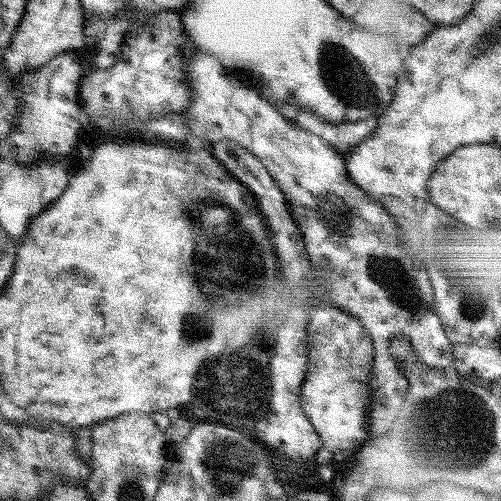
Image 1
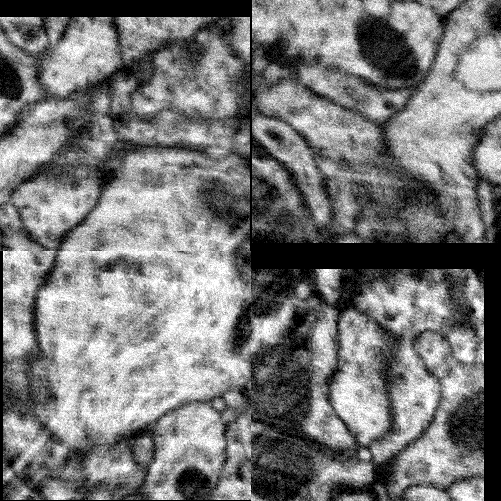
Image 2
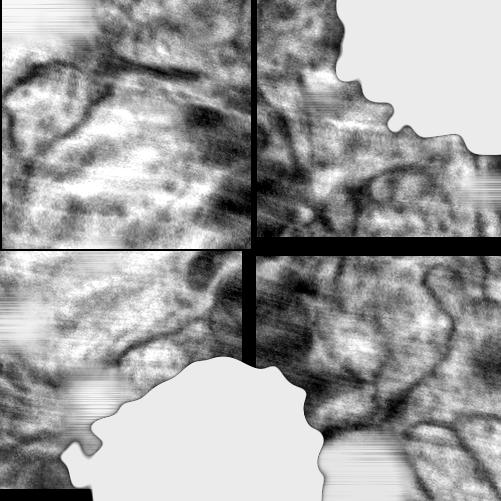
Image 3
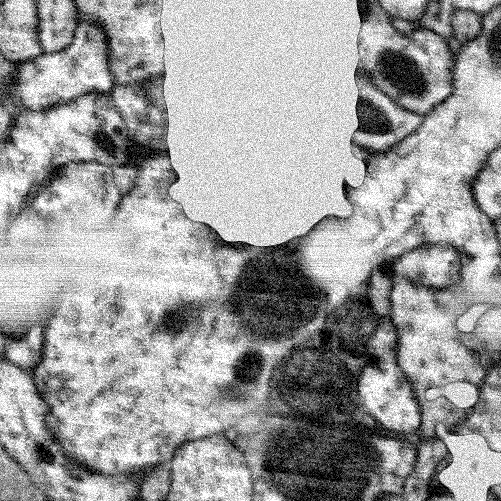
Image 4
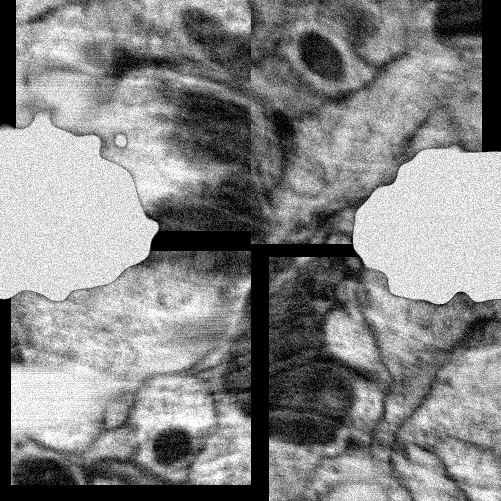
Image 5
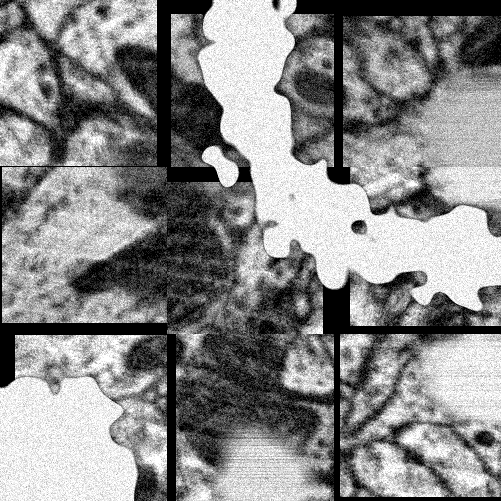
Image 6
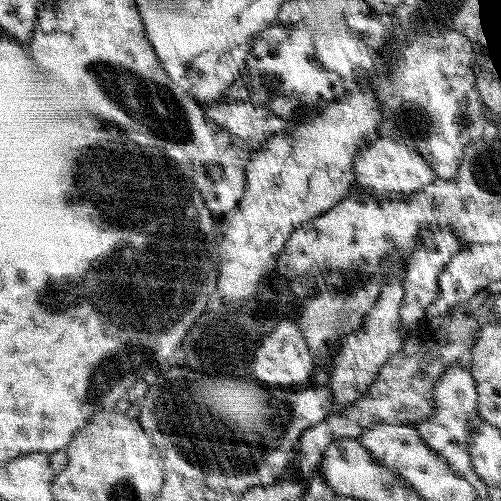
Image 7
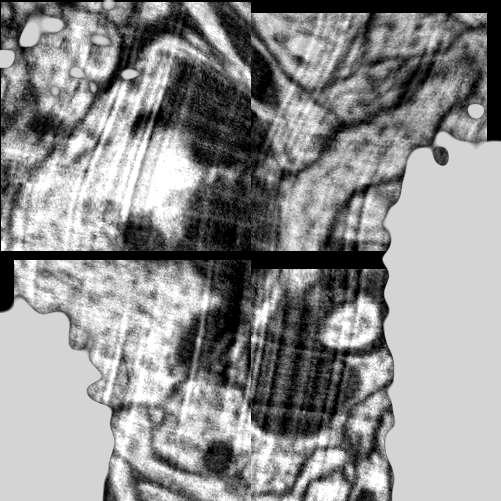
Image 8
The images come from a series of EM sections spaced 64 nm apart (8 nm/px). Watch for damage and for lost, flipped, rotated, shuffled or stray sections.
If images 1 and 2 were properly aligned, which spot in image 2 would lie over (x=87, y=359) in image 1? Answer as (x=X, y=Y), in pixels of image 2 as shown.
(x=151, y=350)

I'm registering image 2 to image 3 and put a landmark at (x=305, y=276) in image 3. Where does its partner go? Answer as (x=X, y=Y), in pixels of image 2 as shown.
(x=304, y=333)

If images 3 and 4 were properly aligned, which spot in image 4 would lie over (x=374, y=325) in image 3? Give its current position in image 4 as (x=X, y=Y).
(x=413, y=383)

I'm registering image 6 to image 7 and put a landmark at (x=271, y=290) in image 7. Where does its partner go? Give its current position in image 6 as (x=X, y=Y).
(x=277, y=314)

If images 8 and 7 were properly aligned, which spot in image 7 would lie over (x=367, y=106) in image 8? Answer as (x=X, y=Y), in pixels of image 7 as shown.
(x=275, y=134)

